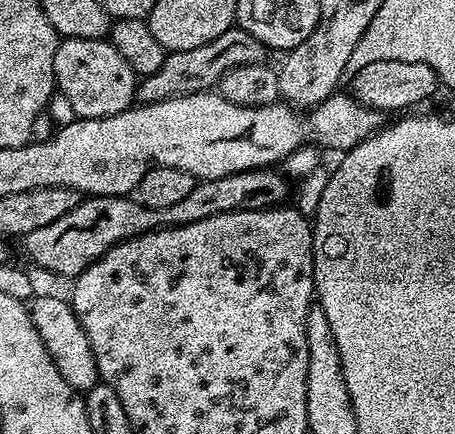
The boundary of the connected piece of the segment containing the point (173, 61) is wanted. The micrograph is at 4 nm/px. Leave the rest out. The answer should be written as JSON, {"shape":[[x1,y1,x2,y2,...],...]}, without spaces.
{"shape":[[233,27,222,35,218,35,218,39,210,43,202,43,202,47,193,47,191,51,168,53,162,67,154,71,154,75,145,77,139,82,139,100,149,105,162,99,203,93,219,86,222,75,226,75,226,71,243,65,259,65,267,58,264,56,269,56,269,53,268,46,254,39,254,35,250,35,242,28]]}

